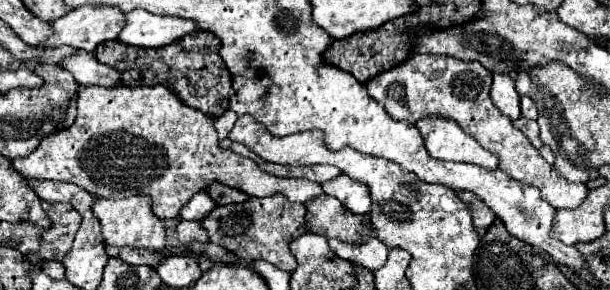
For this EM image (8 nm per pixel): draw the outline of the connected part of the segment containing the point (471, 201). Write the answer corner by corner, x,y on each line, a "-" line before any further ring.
455,191
459,195
459,199
463,199
473,215
473,227
479,229
479,231
485,231
489,229
489,225
495,221
495,213
485,205
481,203
481,199
477,199
475,193
469,193
469,191

